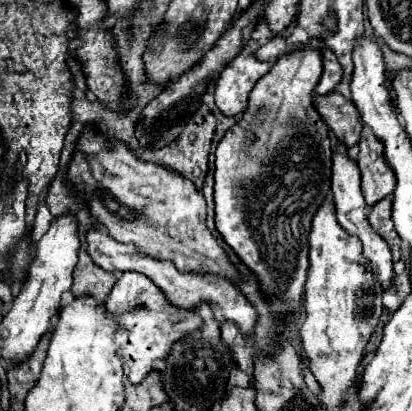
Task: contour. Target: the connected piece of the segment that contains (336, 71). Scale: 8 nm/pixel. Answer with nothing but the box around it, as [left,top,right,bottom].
[315,46,341,94]

